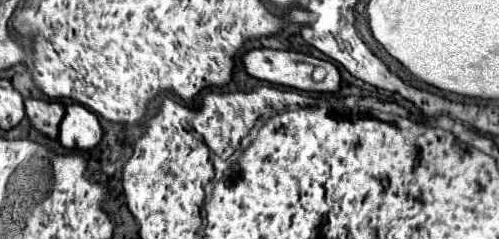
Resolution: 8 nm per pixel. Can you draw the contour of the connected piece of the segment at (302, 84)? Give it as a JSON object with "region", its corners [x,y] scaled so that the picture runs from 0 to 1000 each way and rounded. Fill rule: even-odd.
{"region":[[[505,205],[497,222],[489,222],[485,238],[485,272],[493,289],[493,305],[501,322],[537,339],[537,347],[553,347],[553,356],[569,356],[569,364],[589,364],[601,381],[677,381],[681,372],[681,305],[677,289],[661,264],[661,255],[645,255],[633,247],[625,230],[609,230],[609,222],[593,222],[593,213],[557,213],[557,205]],[[633,280],[649,280],[653,289],[653,331],[649,339],[629,339],[625,305]]]}

